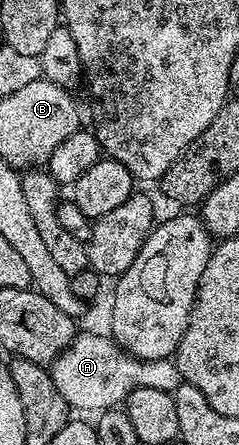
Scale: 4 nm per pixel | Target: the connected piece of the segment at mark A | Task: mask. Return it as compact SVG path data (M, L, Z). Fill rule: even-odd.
M80 332L69 348L52 362L49 372L54 386L72 409L100 413L126 402L130 393L139 387L174 392L181 383L179 369L168 358L138 360L125 352L111 336Z

